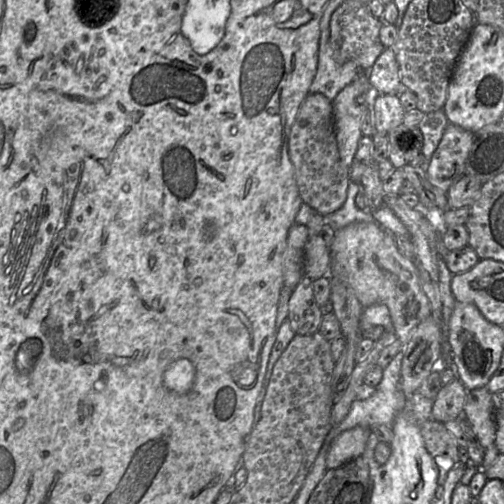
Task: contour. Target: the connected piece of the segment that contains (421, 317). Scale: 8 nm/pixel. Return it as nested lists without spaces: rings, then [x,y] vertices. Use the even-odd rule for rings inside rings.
[[[374,222],[351,223],[335,231],[330,254],[331,273],[349,283],[364,308],[374,304],[386,305],[390,311],[397,339],[401,341],[403,346],[406,346],[417,326],[431,316],[431,305],[422,290],[413,260],[404,257],[399,252],[393,233]]]

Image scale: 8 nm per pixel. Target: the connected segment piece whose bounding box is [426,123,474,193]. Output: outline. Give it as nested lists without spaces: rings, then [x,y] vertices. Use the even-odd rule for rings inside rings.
[[[451,123],[447,125],[427,164],[427,178],[433,186],[447,193],[450,186],[465,174],[473,139],[473,132]]]

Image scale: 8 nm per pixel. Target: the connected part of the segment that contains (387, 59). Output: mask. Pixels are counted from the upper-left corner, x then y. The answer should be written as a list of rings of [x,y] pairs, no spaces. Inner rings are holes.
[[[384,48],[372,68],[368,71],[369,82],[377,94],[399,94],[402,83],[399,76],[399,66],[393,48]]]

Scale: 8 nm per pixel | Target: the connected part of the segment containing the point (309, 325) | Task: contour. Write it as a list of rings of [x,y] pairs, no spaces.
[[[304,276],[293,290],[289,301],[288,318],[292,329],[298,335],[318,332],[322,322],[323,309],[315,300],[312,281]]]

